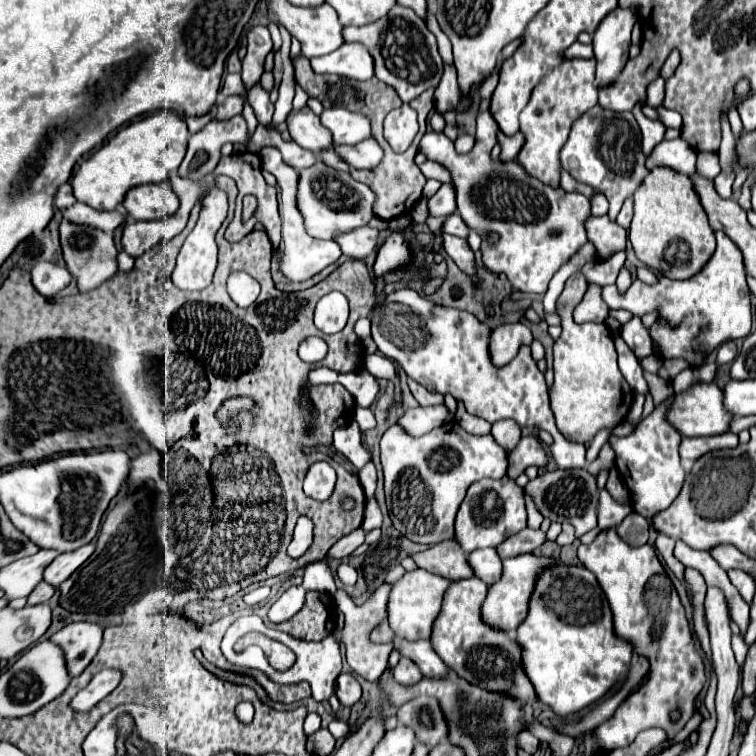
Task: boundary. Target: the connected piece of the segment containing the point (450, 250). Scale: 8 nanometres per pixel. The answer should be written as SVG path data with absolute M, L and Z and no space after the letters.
M443 233L443 247L445 247L447 255L449 255L465 273L469 273L469 275L475 273L475 269L473 269L475 257L473 257L473 251L469 249L469 245L467 245L465 239Z

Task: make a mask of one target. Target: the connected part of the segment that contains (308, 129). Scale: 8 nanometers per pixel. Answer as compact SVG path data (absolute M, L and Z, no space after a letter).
M309 107L289 113L287 123L291 139L297 141L301 147L313 151L315 155L319 155L325 149L335 149L333 135L321 125L321 119Z

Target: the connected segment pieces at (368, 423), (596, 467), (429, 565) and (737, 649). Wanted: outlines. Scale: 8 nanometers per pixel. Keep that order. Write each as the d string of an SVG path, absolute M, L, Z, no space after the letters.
M356 407L355 420L359 424L361 431L365 431L376 426L376 420L370 408Z
M609 443L603 445L599 457L589 465L589 471L593 471L593 475L597 475L601 469L611 469L615 463L615 451L611 451L613 447Z
M447 539L439 545L433 545L417 555L415 563L431 573L439 573L451 581L461 581L473 577L473 569L467 563L467 553L461 549L457 539Z
M733 635L733 653L735 653L735 659L739 665L743 665L747 651L749 651L749 645L739 635Z

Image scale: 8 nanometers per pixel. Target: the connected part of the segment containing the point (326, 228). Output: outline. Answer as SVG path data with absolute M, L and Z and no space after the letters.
M319 159L313 167L303 169L299 175L301 183L297 193L297 205L305 215L305 227L309 235L317 239L335 239L357 227L365 227L375 217L373 203L377 195L365 183L355 181L349 173L339 173L337 169L325 165Z

